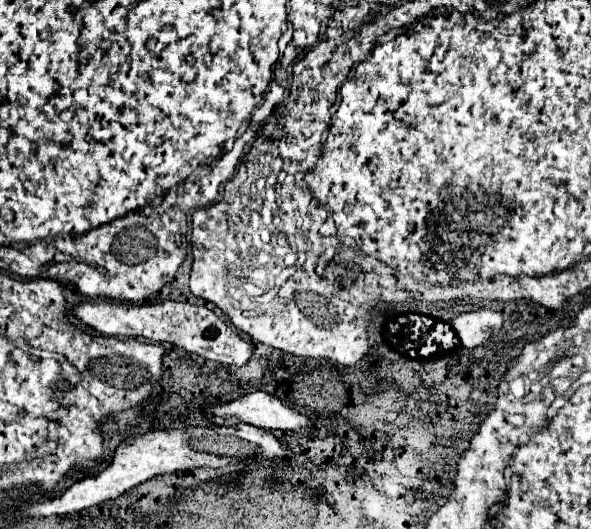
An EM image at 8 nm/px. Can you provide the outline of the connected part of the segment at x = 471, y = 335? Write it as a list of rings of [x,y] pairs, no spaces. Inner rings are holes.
[[[478,309],[478,311],[458,313],[448,323],[456,333],[456,337],[460,339],[460,343],[472,349],[488,341],[492,333],[496,333],[502,327],[502,315],[496,311]]]

